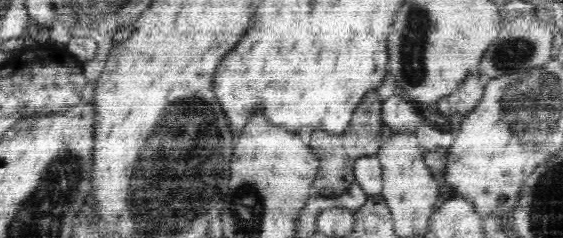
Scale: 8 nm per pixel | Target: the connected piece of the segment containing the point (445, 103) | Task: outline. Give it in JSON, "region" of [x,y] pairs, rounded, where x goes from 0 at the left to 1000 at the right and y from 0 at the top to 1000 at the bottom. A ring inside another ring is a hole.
{"region":[[[835,307],[821,345],[817,374],[796,408],[782,416],[778,462],[789,487],[819,479],[829,487],[849,441],[860,399],[861,366],[853,349],[851,307]]]}

